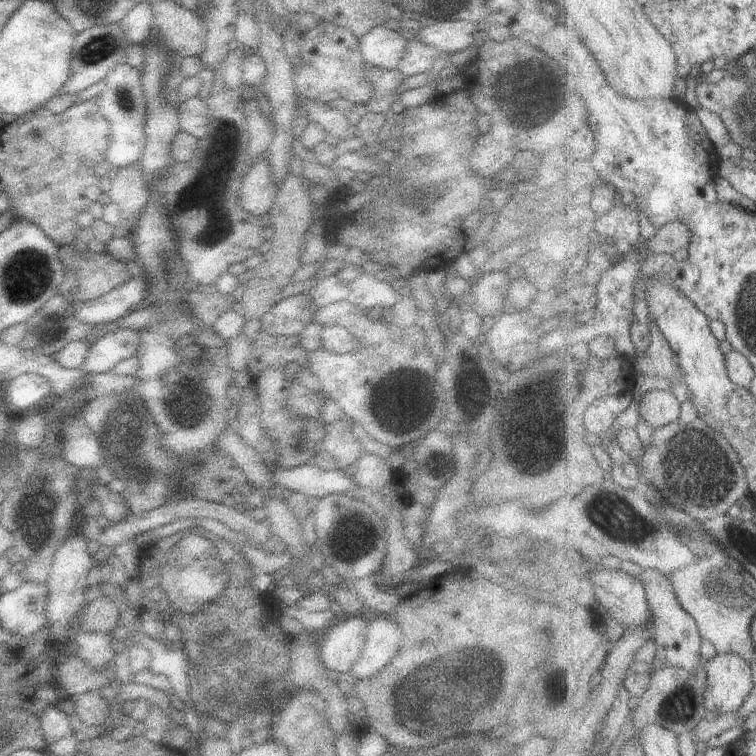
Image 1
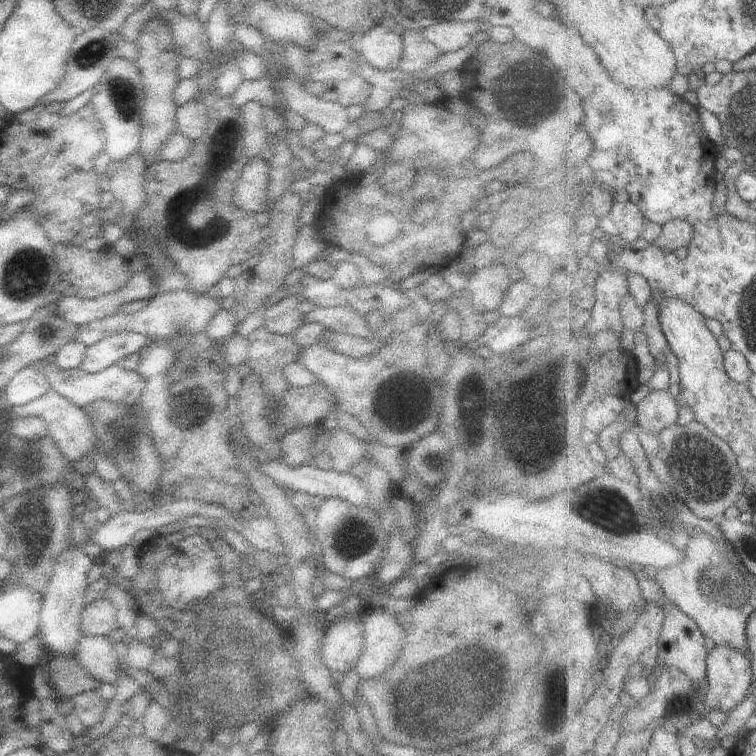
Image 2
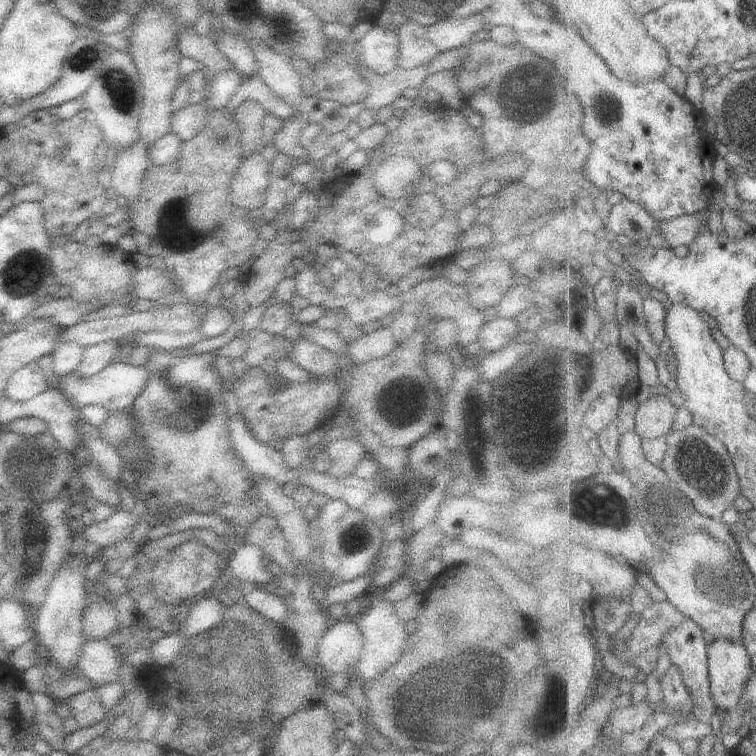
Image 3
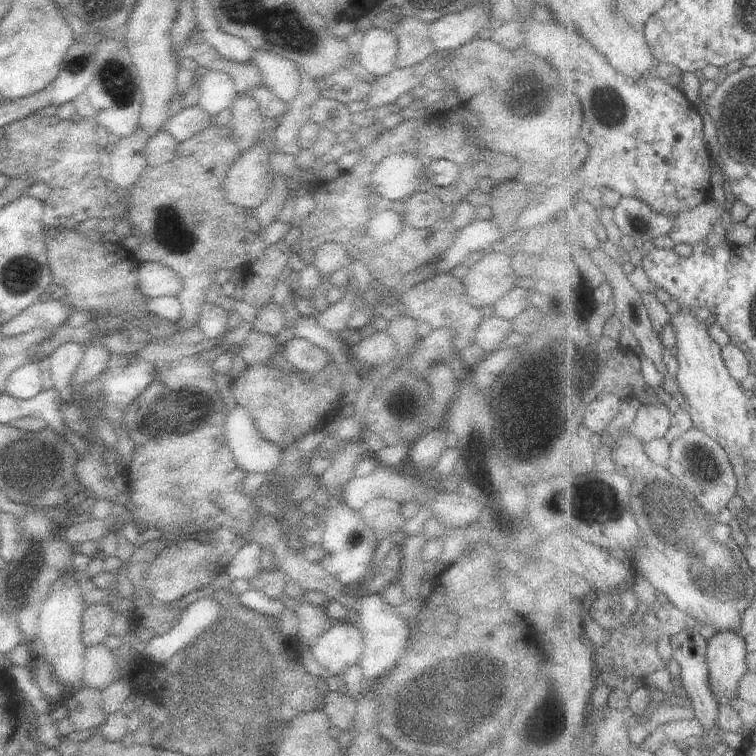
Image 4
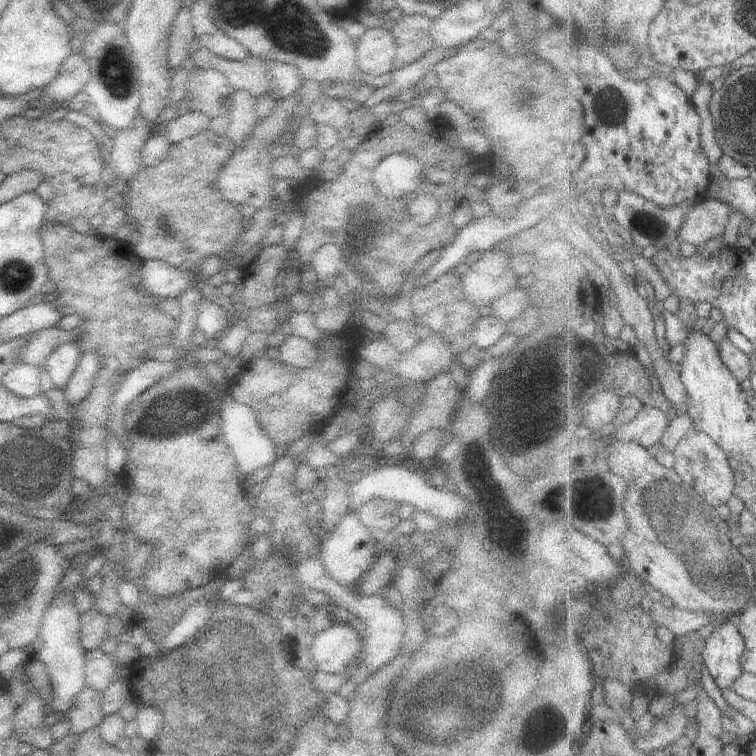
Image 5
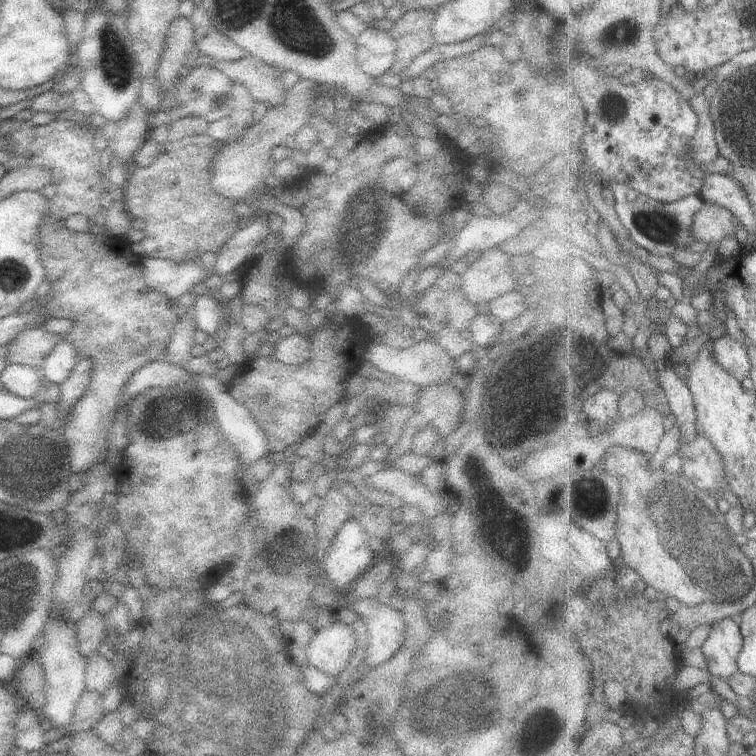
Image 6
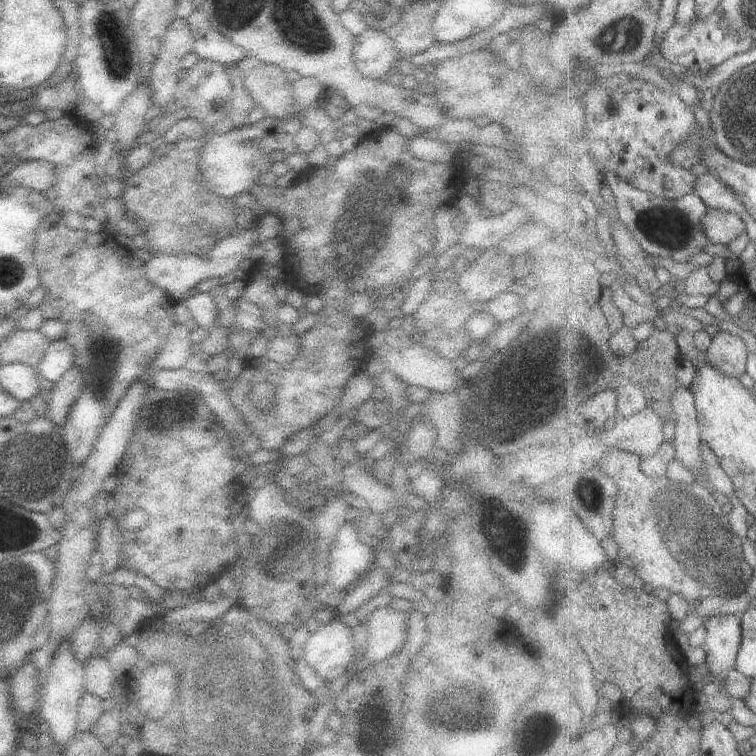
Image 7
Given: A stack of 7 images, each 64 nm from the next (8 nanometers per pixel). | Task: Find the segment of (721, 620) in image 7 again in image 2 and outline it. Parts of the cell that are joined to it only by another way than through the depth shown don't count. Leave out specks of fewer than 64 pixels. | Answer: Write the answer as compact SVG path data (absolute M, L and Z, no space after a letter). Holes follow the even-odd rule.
M715 645L706 658L708 687L707 708L731 712L750 694L754 678L752 659L745 651Z

